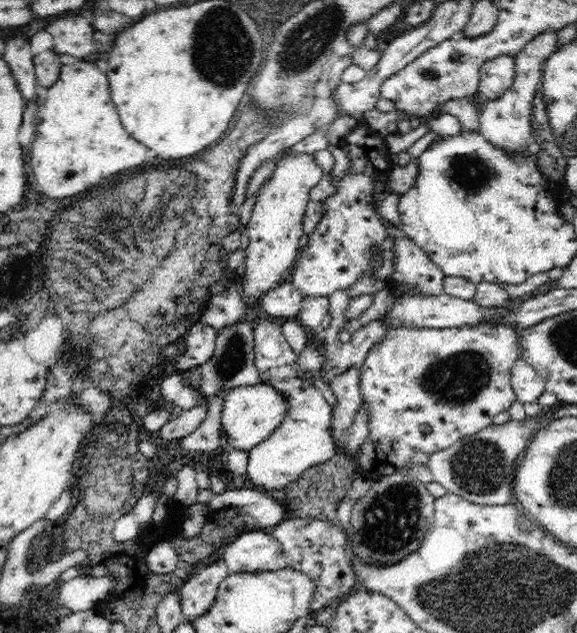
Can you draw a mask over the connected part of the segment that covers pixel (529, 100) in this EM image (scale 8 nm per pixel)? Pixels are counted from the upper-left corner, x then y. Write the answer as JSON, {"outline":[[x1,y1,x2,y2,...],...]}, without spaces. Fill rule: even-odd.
{"outline":[[541,32,535,40,526,44,525,48,514,56,515,74,512,88,507,90,503,97,487,101,482,109,479,133,505,152,522,153,525,147,534,142,530,124,533,102,542,84,544,63,557,50,556,43,557,32]]}

